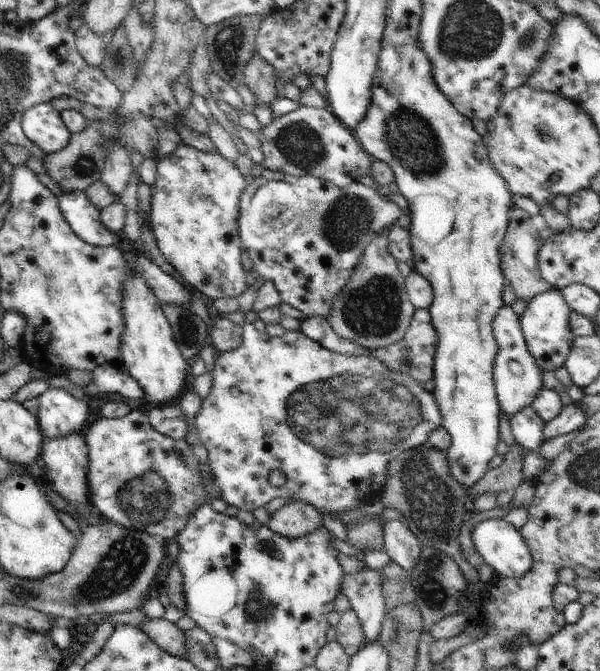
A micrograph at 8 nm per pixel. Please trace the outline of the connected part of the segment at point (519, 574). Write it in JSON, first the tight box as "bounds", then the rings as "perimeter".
{"bounds":[471,518,533,578],"perimeter":[[[499,518],[477,524],[471,532],[474,547],[500,578],[523,578],[533,568],[533,555],[520,532]]]}

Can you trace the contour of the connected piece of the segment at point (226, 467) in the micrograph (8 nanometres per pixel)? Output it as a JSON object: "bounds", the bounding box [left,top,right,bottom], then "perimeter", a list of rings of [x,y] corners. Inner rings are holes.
{"bounds":[194,322,442,518],"perimeter":[[[245,322],[243,328],[243,342],[236,348],[218,354],[215,360],[214,371],[211,373],[212,385],[208,397],[201,403],[200,410],[194,418],[194,428],[197,431],[198,442],[208,450],[208,466],[200,466],[201,484],[210,500],[222,499],[229,506],[234,506],[243,511],[254,512],[266,507],[272,500],[278,497],[290,498],[293,501],[308,502],[313,505],[319,513],[328,514],[330,518],[340,516],[342,512],[350,512],[354,508],[366,506],[372,500],[380,499],[380,492],[384,484],[388,482],[388,464],[402,452],[412,451],[416,446],[428,444],[430,432],[442,426],[442,414],[438,408],[438,402],[432,392],[423,388],[412,380],[408,374],[390,372],[386,364],[378,362],[370,356],[346,356],[338,352],[326,350],[318,342],[306,338],[300,330],[285,330],[284,334],[272,338],[268,334],[255,330],[253,324]],[[272,470],[280,470],[286,476],[286,484],[280,489],[270,485],[269,477]]]}

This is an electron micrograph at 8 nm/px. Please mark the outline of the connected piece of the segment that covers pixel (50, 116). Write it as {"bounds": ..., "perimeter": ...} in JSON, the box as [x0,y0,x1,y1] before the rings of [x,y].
{"bounds":[22,103,71,153],"perimeter":[[[50,103],[25,111],[22,116],[25,136],[44,153],[56,153],[68,146],[71,133],[62,121],[61,113]]]}

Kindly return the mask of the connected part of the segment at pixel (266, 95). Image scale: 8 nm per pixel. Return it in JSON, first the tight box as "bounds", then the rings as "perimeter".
{"bounds":[245,53,277,105],"perimeter":[[[255,53],[247,63],[245,84],[254,92],[258,105],[271,105],[277,97],[277,73],[265,59]]]}

